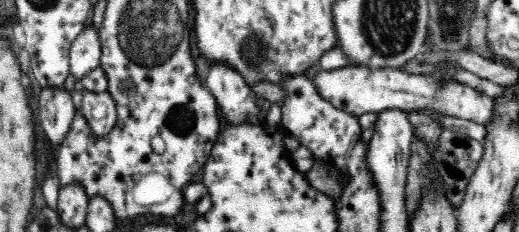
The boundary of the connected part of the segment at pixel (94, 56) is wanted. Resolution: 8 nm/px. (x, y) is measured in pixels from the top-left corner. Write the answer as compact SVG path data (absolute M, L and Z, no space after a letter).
M91 21L85 24L80 35L73 40L69 52L70 73L79 81L94 68L100 67L102 43Z

